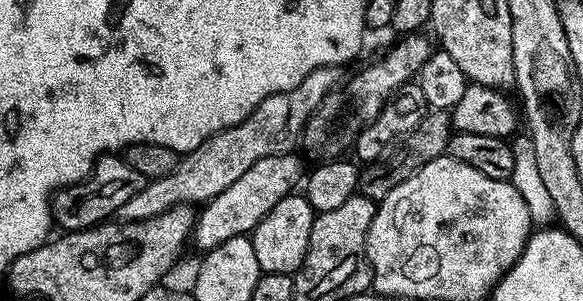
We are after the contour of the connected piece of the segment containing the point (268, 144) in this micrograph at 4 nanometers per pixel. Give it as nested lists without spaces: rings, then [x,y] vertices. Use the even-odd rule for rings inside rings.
[[[316,68],[294,90],[286,90],[266,98],[246,119],[238,122],[238,126],[223,128],[218,134],[214,134],[202,146],[198,146],[193,152],[187,153],[181,159],[180,165],[174,170],[174,174],[166,174],[166,178],[158,178],[145,183],[134,198],[122,202],[118,213],[121,221],[145,220],[154,218],[171,208],[177,208],[180,204],[200,206],[213,200],[230,182],[238,182],[254,162],[262,162],[262,158],[276,156],[279,152],[287,152],[293,147],[292,143],[301,139],[304,127],[308,120],[315,116],[318,106],[330,94],[332,89],[341,83],[341,69]]]

